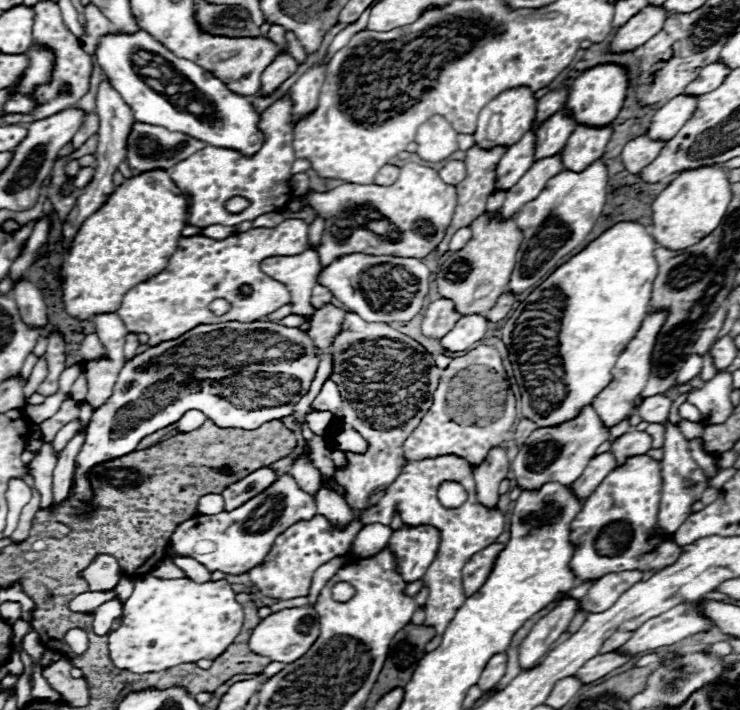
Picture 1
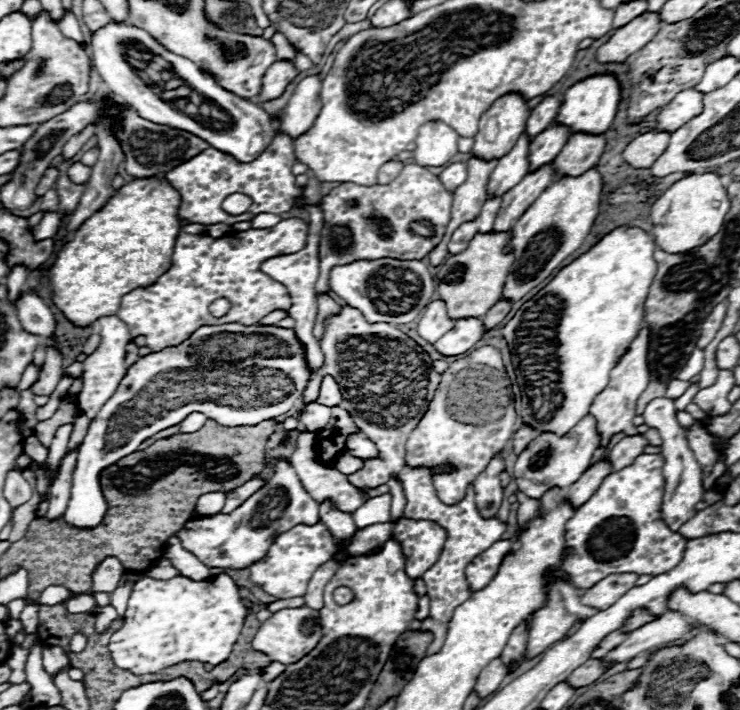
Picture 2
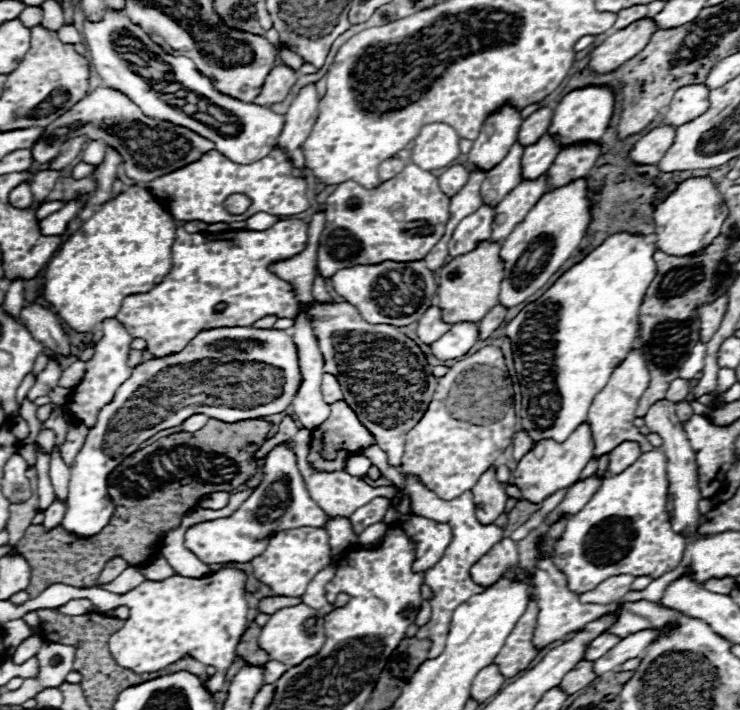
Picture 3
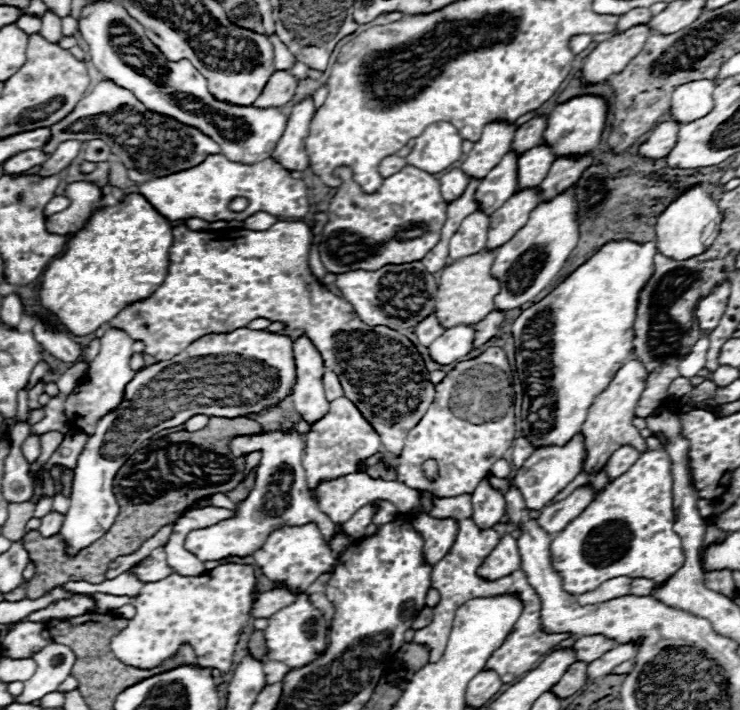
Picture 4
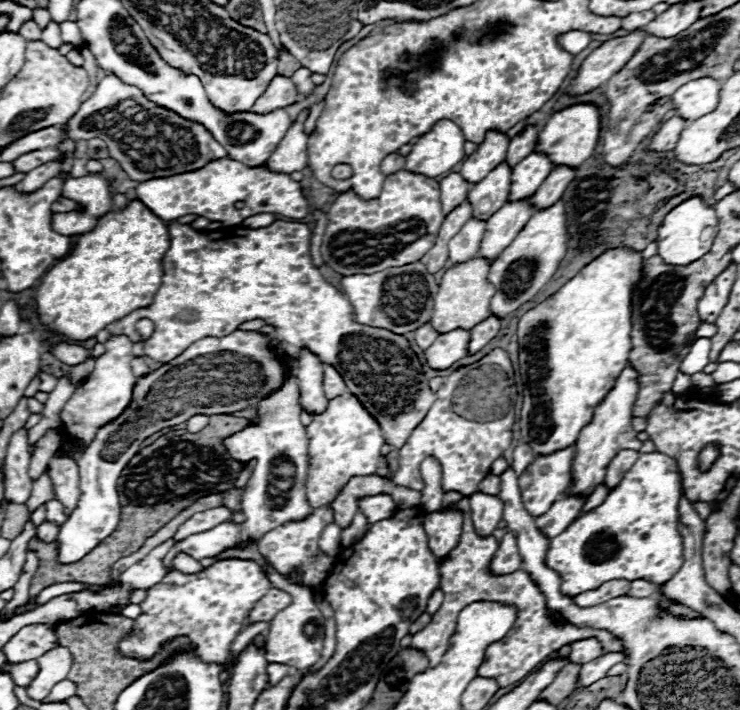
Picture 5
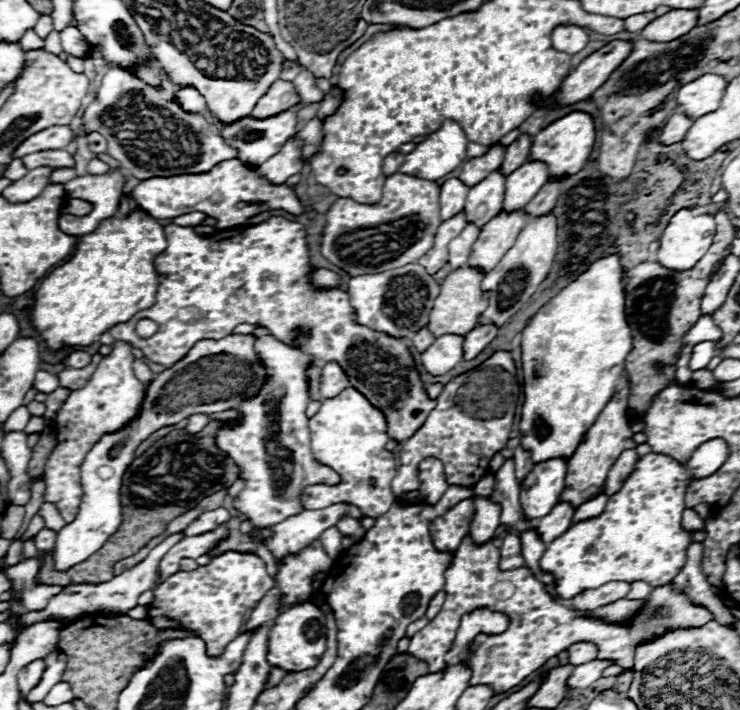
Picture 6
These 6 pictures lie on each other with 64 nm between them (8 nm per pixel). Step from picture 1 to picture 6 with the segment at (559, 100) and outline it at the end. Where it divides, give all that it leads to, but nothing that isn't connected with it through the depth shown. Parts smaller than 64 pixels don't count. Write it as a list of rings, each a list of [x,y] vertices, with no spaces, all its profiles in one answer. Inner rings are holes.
[[[520,136],[516,142],[512,142],[512,144],[506,148],[504,162],[502,162],[502,166],[500,166],[502,174],[510,176],[518,166],[522,166],[522,162],[528,160],[530,146],[532,146],[532,140],[530,140],[528,136]]]

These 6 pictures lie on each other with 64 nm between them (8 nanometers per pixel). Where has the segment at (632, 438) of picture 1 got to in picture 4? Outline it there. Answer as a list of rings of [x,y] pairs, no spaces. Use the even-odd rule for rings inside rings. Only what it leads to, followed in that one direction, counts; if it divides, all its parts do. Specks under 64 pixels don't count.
[[[622,446],[622,448],[618,448],[618,450],[610,456],[610,460],[608,460],[608,464],[606,464],[608,480],[612,482],[612,478],[622,476],[638,458],[640,458],[640,452],[638,452],[636,448],[632,448],[632,446]]]

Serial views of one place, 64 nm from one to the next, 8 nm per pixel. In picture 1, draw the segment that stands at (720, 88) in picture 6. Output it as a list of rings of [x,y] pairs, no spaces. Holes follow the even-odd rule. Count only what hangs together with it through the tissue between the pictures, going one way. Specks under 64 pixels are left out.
[[[680,94],[678,98],[672,98],[668,104],[664,104],[652,118],[648,136],[670,140],[694,114],[698,104],[698,96]]]

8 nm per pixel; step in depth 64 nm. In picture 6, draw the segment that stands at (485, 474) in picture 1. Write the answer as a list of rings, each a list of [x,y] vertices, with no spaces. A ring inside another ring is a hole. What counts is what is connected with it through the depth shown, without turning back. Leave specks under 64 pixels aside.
[[[474,498],[474,508],[476,514],[472,518],[470,526],[470,538],[474,544],[484,544],[492,540],[496,528],[502,524],[500,522],[500,506],[490,502],[488,498]]]

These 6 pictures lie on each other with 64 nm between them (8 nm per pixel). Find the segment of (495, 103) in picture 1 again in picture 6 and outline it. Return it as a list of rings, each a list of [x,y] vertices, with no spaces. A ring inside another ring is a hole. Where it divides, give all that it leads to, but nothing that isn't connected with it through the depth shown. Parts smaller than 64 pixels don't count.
[[[496,142],[490,146],[490,150],[480,156],[480,158],[470,158],[460,172],[460,182],[466,186],[474,186],[478,182],[482,182],[482,178],[486,178],[486,174],[492,174],[494,170],[500,168],[504,160],[504,148]]]

